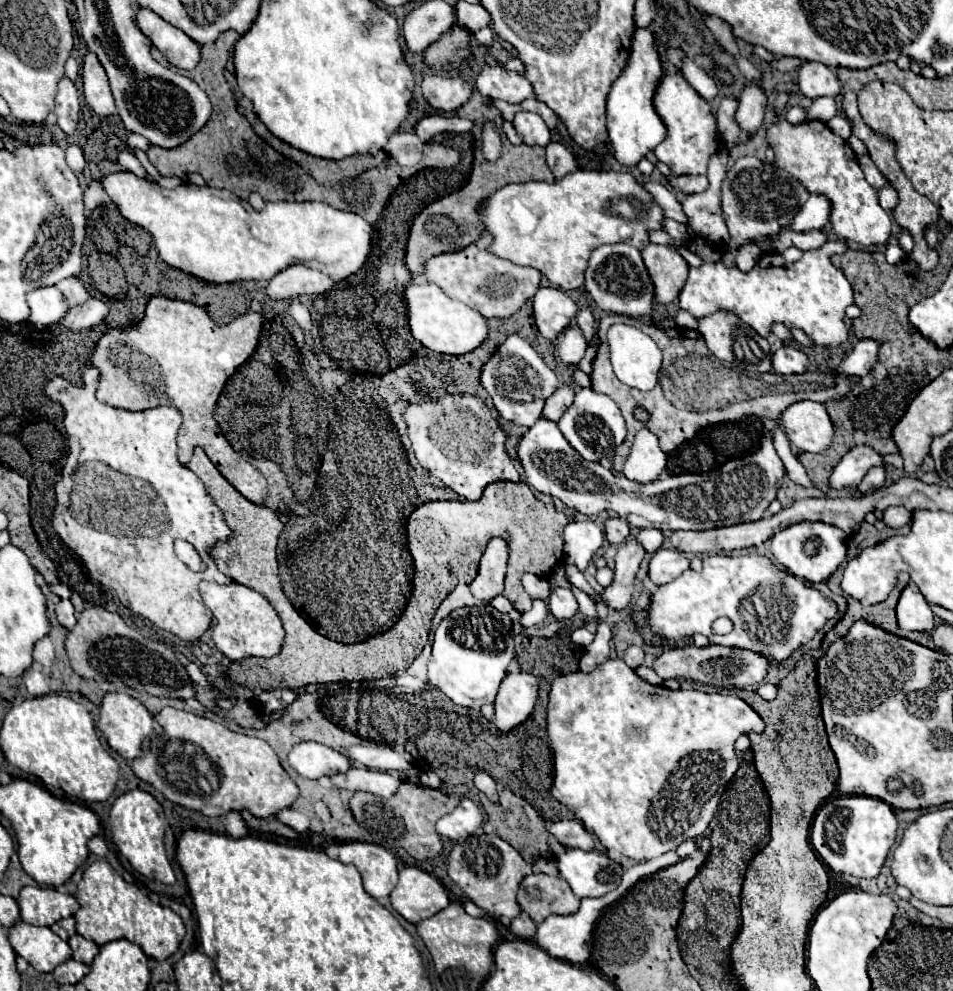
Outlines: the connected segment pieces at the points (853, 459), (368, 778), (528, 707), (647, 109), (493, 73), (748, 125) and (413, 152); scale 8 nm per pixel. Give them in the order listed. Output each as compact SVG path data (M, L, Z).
M855 446L835 466L831 474L831 488L855 488L875 466L885 466L883 456L871 446Z
M351 768L345 774L331 776L331 782L337 788L349 790L349 792L363 790L363 792L371 792L381 798L389 798L399 788L401 778L395 774L389 774L389 772L377 772L377 770L369 770L369 768Z
M507 674L495 700L495 726L501 732L509 732L517 724L525 722L537 702L537 690L539 686L533 674Z
M637 28L633 36L629 62L623 74L615 80L609 96L607 96L607 132L609 132L609 146L613 156L621 166L637 166L641 158L645 158L659 142L665 140L667 128L663 126L661 118L655 114L653 108L653 94L659 78L663 78L661 62L653 44L653 36L647 28Z
M483 66L481 74L477 76L477 90L483 96L499 98L513 104L535 98L535 90L525 74L507 70L503 66Z
M749 84L743 90L739 108L735 112L735 122L749 138L755 138L759 128L763 126L765 108L767 108L767 96L765 96L763 88L759 84Z
M395 132L387 146L385 152L395 158L401 166L415 166L421 156L423 156L423 142L419 140L417 134L409 134L409 132Z

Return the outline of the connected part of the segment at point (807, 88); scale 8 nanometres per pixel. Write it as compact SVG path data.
M805 62L799 68L799 88L803 96L811 100L819 96L837 96L841 92L837 72L821 62Z

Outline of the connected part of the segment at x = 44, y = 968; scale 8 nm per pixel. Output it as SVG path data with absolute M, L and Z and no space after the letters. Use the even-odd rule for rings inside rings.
M27 922L9 928L9 942L21 958L25 958L39 972L53 972L55 966L71 958L71 948L51 928L33 926Z

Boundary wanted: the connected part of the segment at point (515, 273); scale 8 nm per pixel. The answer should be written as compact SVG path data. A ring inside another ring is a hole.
M483 234L475 244L467 246L455 254L439 254L431 258L425 266L423 278L435 282L449 298L455 298L473 310L479 310L485 318L509 318L519 310L529 298L535 296L535 290L541 282L541 272L529 266L517 266L505 258L489 252L493 242L491 234Z

